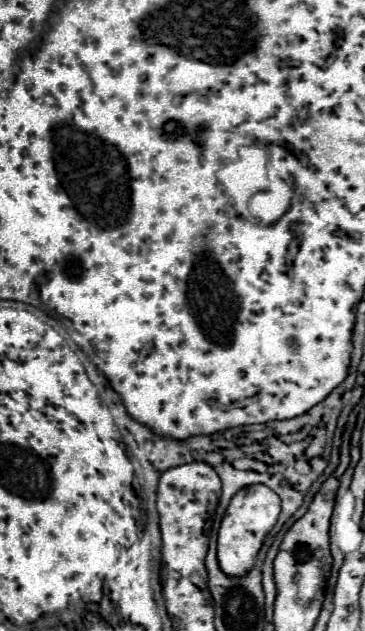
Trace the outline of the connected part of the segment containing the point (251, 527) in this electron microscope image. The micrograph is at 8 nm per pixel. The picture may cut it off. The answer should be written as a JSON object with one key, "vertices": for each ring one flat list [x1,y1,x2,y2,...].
{"vertices":[[254,484,254,486,242,488,236,494,236,498,230,500,230,504,226,508,226,516,220,522,218,556,216,556,220,570,224,570,224,574,228,574,230,578,248,574,248,570,252,570,252,566,254,566,262,540,272,530,278,516,280,516,280,498,268,486]]}

